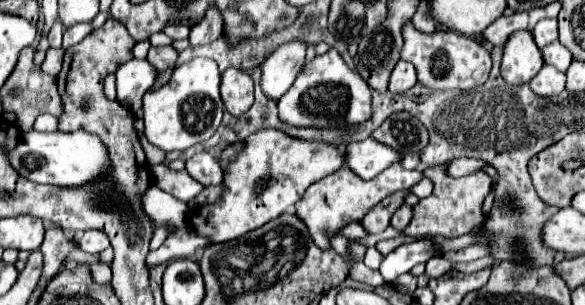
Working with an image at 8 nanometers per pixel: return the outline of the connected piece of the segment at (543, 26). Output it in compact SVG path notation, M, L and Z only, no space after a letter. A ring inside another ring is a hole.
M542 19L542 21L538 21L536 27L532 29L532 35L534 35L534 41L536 41L536 45L540 49L546 47L548 43L558 39L558 21L556 19Z

